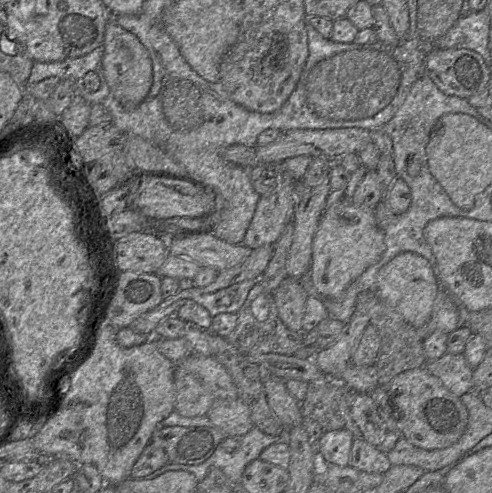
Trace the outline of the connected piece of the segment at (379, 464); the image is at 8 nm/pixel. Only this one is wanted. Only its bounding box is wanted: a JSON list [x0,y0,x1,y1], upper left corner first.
[348,438,391,474]

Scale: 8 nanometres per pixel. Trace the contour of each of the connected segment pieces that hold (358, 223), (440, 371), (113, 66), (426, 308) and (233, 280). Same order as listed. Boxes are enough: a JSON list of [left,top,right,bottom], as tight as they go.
[[312,201,384,298],[424,352,474,398],[101,15,152,110],[376,252,439,328],[202,245,274,293]]

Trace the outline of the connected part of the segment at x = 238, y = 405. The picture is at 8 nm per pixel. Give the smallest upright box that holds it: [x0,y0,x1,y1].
[207,398,254,438]

